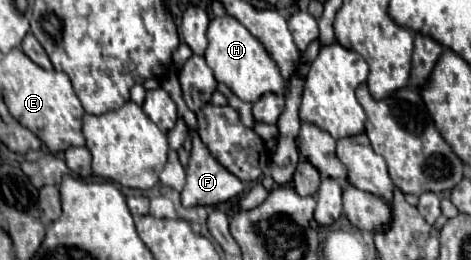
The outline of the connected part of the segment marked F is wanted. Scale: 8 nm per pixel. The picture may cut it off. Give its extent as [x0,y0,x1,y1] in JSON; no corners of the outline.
[181,132,243,206]

